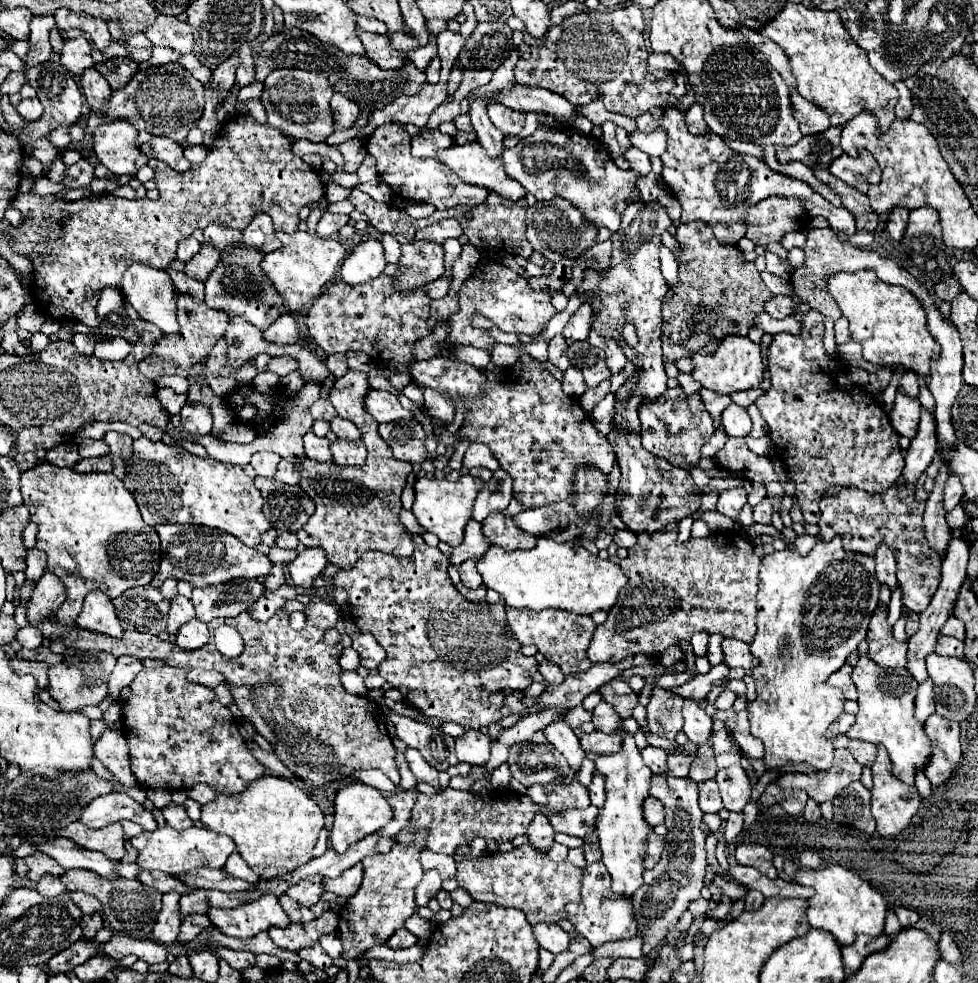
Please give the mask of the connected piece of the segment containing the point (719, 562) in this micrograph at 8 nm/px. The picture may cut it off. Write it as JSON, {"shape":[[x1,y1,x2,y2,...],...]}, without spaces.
{"shape":[[671,522,667,524,665,530,659,530,659,532,643,532,639,534,637,538,637,544,629,550,629,556,625,560,619,562,623,574,629,578,627,586,621,590,621,596,617,598,617,604,609,610,609,618,605,620,605,624,597,626,593,638,591,638,591,644,587,648,587,654,589,654,589,660,595,664,595,662,609,662,609,664,619,664,623,662,627,656,633,656,633,654,645,654,645,656,655,656,659,658,661,652,669,646,679,646,681,640,691,640,691,636,695,632,707,632,709,636,711,634,721,634,723,638,735,638,735,640,741,640,741,642,751,642,753,636,756,634,756,616,755,616,755,594,757,594,757,574,759,574,759,556,755,554,753,550,753,544,741,534,741,532,733,532,733,538,729,534,711,534,707,538,693,538,689,536,687,542,679,542,677,540,677,528,679,528,679,522]]}

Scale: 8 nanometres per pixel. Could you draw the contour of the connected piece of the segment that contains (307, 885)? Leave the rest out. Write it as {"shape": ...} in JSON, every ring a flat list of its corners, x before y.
{"shape":[[307,878,303,880,297,888,289,888,287,894,301,902,303,906,313,906,321,900,321,894,323,894,323,888,321,888,321,878]]}

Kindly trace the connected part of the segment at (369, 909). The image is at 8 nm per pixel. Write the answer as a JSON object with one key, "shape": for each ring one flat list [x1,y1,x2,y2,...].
{"shape":[[419,830,413,838,411,844,393,844,389,854,379,854,379,856,371,856,363,860,363,882,357,890,357,894,353,898,347,900,345,908,341,908,341,920,345,924,339,924,339,936,343,940,343,958,359,958,365,950,385,944,389,940,389,936,403,928,405,920,417,912,417,904,415,904,415,886,421,882,423,876,423,868,419,862,419,853,425,846,427,840,427,830]]}

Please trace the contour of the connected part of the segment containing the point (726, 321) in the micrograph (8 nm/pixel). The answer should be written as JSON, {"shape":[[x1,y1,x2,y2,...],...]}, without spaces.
{"shape":[[689,222,681,224,677,228,675,238,683,246,683,256,681,256,681,268,679,268,679,282,669,290,669,296,665,296,665,308,663,308,663,356,669,362,675,362,685,356,693,356,697,352,715,352,717,346,725,336,737,334,737,336,747,336,747,330,753,326,755,314,763,312,763,302,771,298,771,292,765,288,761,276,753,262,743,260,743,256,725,244,719,244,705,228,701,222]]}

